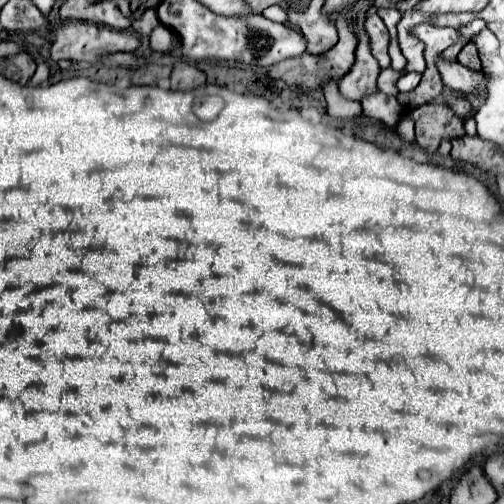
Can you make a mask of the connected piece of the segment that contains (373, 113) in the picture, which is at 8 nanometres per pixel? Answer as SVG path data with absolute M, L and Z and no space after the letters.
M375 92L371 96L365 96L361 100L361 108L363 108L363 116L377 120L389 128L397 126L401 112L403 112L401 104L393 96L387 96L383 92Z

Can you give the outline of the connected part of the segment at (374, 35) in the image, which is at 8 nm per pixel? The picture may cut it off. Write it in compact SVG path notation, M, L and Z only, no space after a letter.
M377 14L367 16L365 30L367 30L367 36L369 36L371 52L379 60L379 66L381 68L389 68L389 52L387 52L387 48L389 48L389 34L387 34L387 28L385 28L383 20Z

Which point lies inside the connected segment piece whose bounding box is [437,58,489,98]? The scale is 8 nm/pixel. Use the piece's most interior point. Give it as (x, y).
(457, 77)

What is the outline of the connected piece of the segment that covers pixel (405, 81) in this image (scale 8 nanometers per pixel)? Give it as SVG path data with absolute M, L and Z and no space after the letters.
M409 72L409 74L401 76L401 92L411 92L415 90L417 84L419 84L419 80L421 80L421 74L417 74L417 72Z

